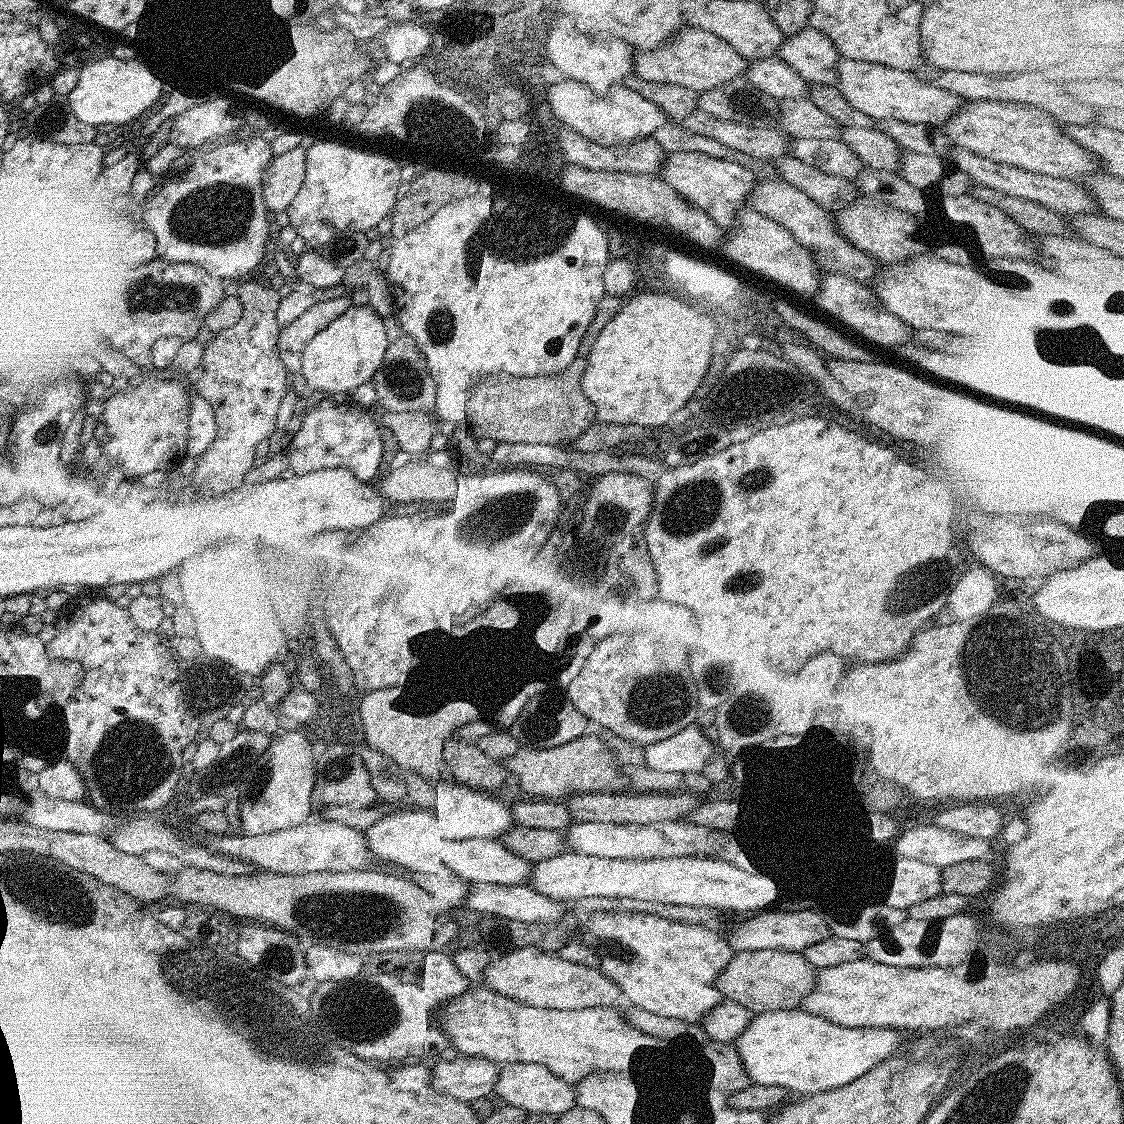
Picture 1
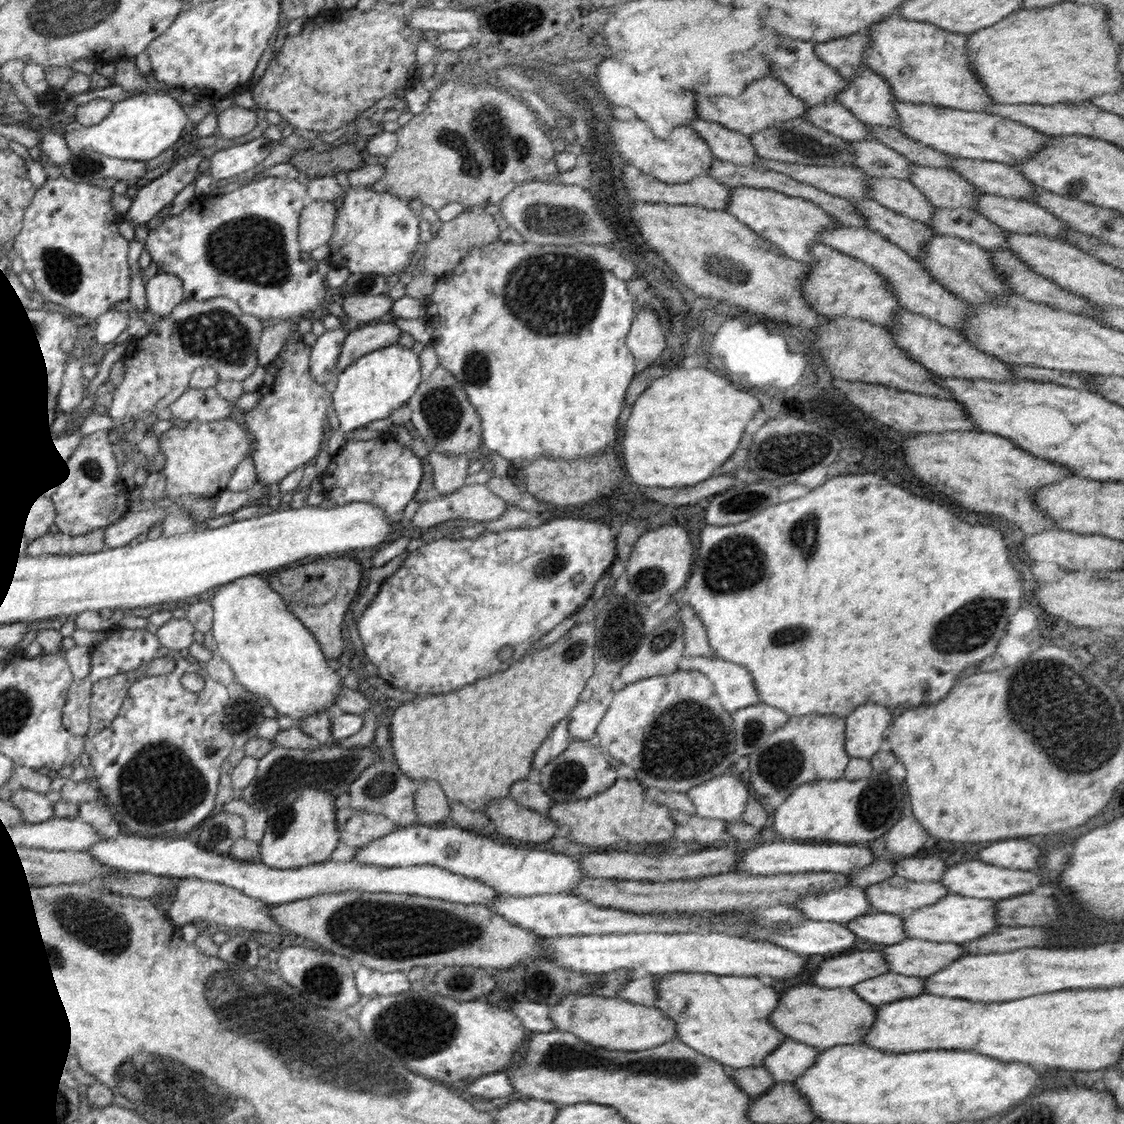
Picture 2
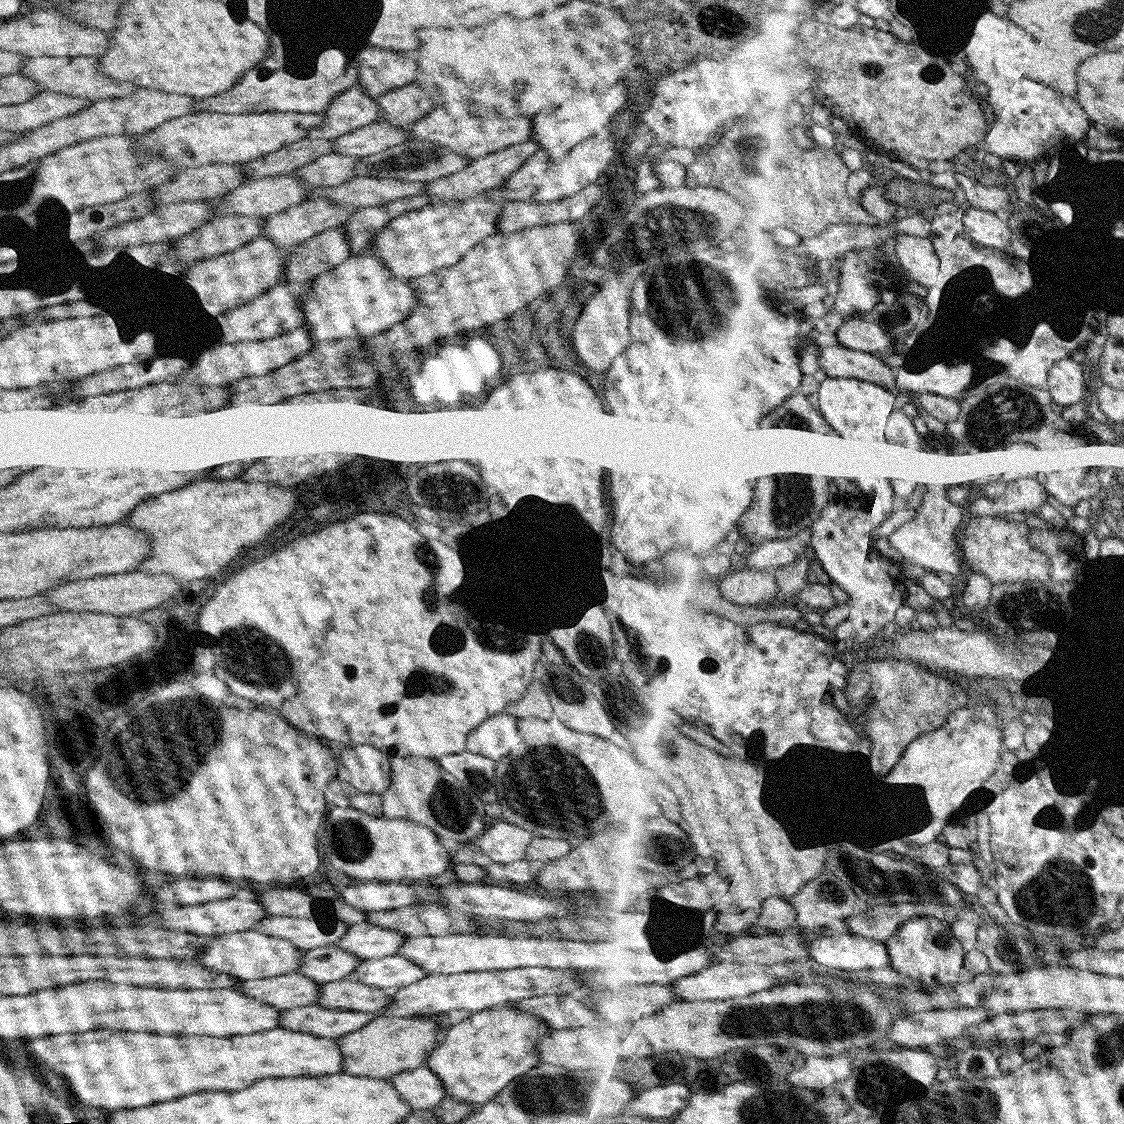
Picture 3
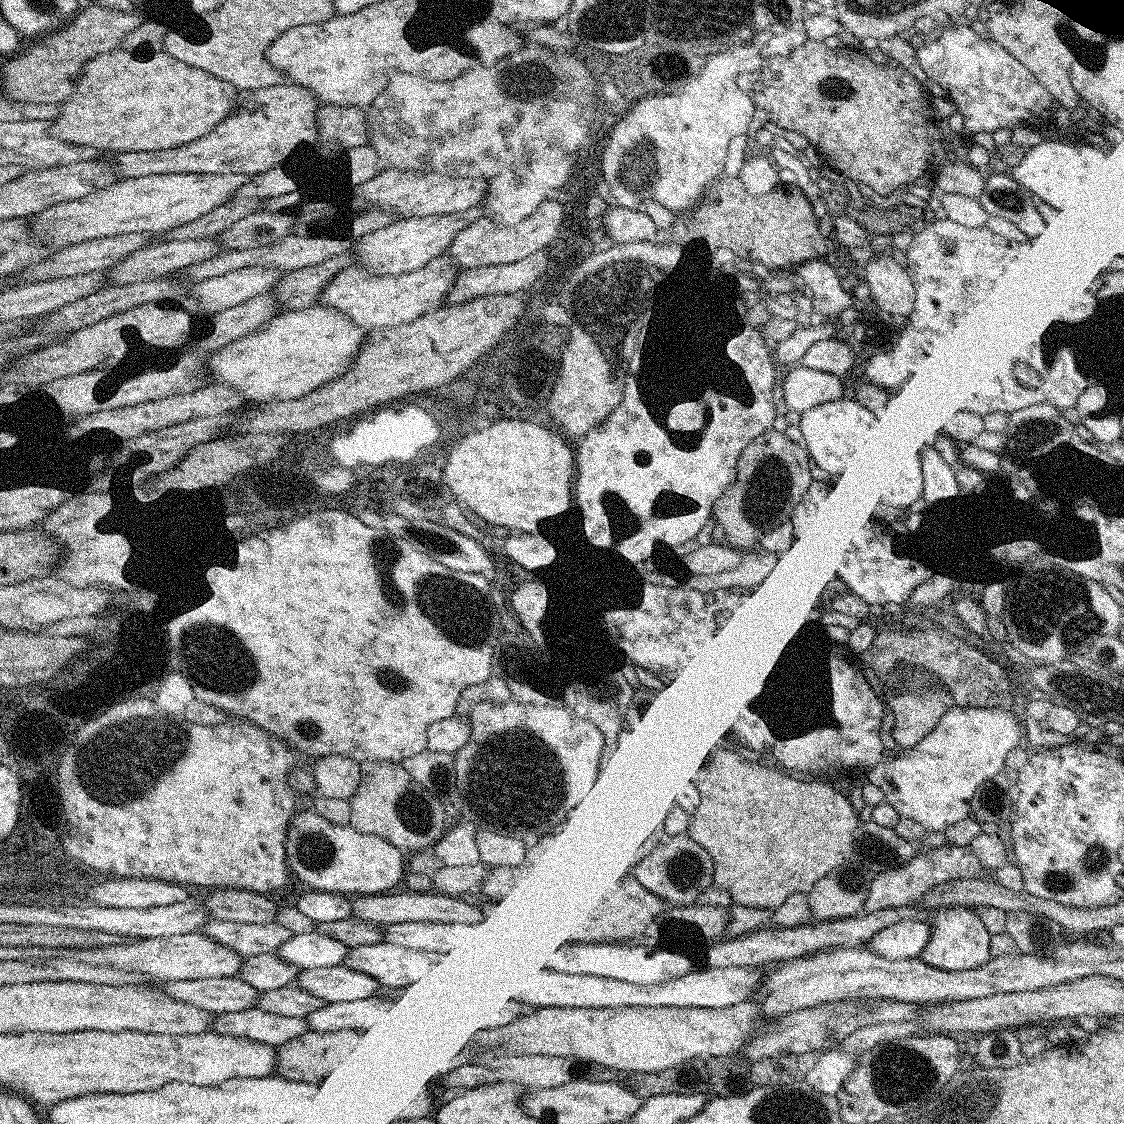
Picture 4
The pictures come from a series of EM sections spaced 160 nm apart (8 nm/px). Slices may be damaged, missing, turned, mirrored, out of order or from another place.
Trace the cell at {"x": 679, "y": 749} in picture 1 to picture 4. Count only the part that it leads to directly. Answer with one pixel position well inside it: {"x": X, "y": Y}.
{"x": 456, "y": 848}

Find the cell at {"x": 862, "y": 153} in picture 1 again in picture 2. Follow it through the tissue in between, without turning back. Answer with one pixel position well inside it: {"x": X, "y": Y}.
{"x": 945, "y": 189}

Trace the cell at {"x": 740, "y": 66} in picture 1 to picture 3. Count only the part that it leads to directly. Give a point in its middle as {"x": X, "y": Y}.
{"x": 472, "y": 136}

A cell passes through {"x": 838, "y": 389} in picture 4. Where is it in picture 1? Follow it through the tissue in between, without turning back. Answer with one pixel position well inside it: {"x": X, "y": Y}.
{"x": 294, "y": 338}

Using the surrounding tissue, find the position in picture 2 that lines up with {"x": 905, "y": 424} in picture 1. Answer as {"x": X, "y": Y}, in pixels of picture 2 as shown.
{"x": 935, "y": 479}

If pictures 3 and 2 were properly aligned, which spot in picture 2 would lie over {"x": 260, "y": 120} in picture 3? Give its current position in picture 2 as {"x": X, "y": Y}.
{"x": 991, "y": 126}

